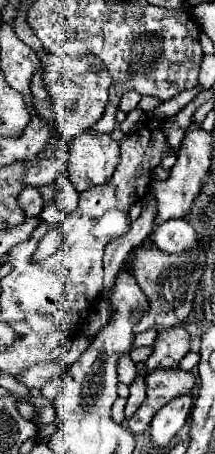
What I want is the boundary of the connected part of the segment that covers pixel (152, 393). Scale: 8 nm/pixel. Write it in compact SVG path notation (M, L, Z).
M155 370L147 376L147 398L143 406L129 418L131 432L143 432L153 414L179 394L191 392L195 386L195 376L185 370Z

